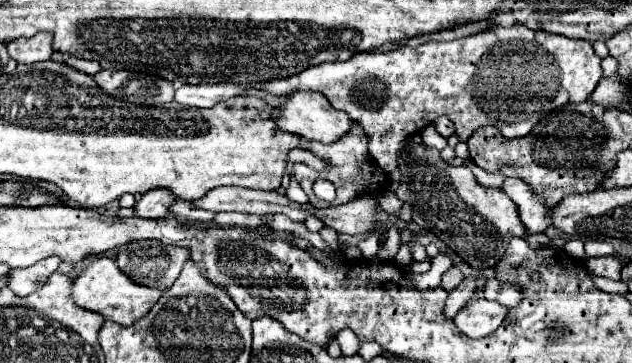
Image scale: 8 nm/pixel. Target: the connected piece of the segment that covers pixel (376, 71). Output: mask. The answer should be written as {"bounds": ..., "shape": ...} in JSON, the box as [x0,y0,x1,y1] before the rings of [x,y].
{"bounds":[175,25,601,173],"shape":[[[513,25],[509,29],[495,27],[491,31],[475,33],[455,41],[427,41],[421,45],[399,45],[391,51],[379,53],[359,53],[347,61],[321,63],[309,67],[297,75],[285,79],[269,79],[263,83],[199,83],[199,85],[181,85],[175,91],[175,101],[189,107],[215,107],[221,101],[227,101],[237,95],[245,95],[247,89],[263,89],[271,95],[291,95],[297,91],[315,91],[323,93],[333,109],[345,111],[357,121],[365,135],[369,137],[369,151],[377,165],[391,173],[397,167],[401,143],[431,125],[439,115],[449,117],[455,123],[455,131],[461,141],[467,141],[475,129],[481,125],[497,125],[505,137],[523,137],[527,135],[539,119],[551,113],[555,107],[561,107],[569,101],[587,101],[591,91],[595,91],[601,79],[601,59],[593,53],[589,41],[569,39],[561,35],[551,35],[543,31],[527,31],[527,27]]]}

